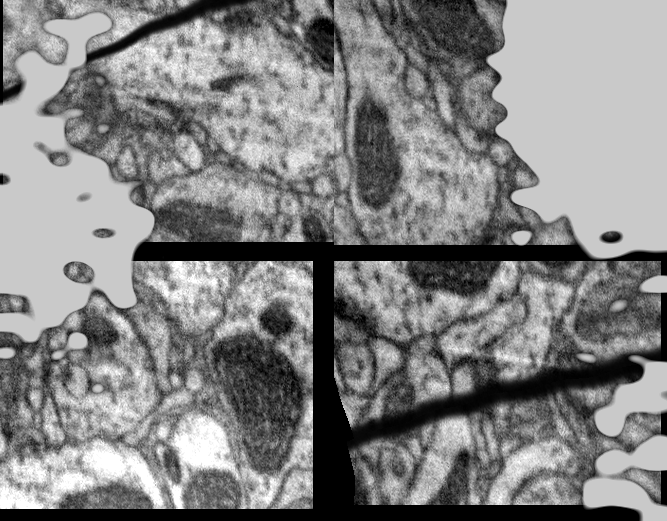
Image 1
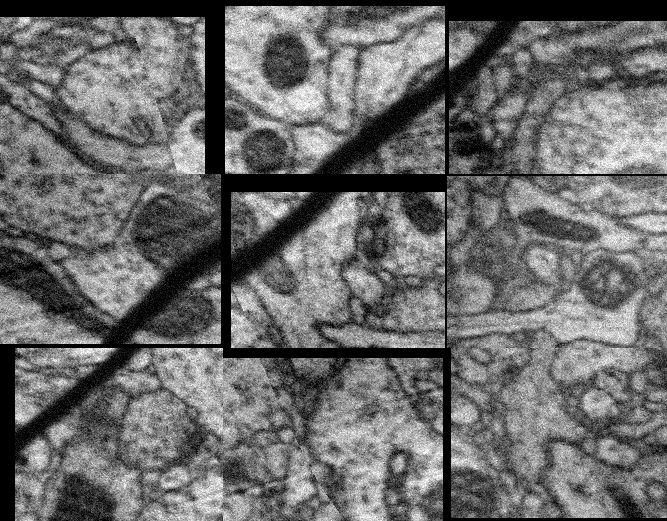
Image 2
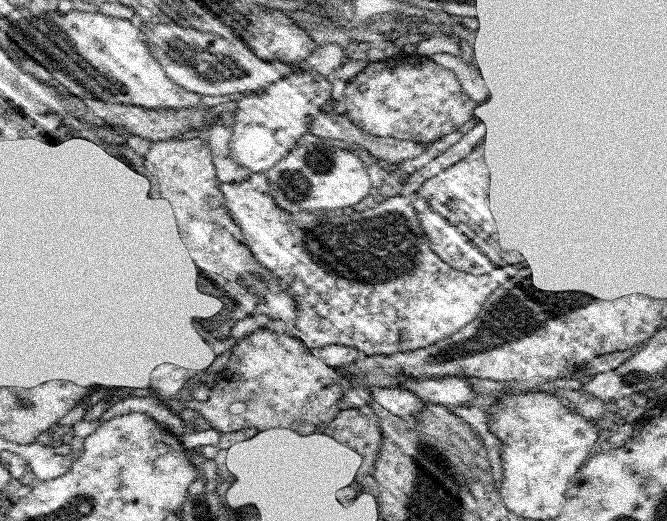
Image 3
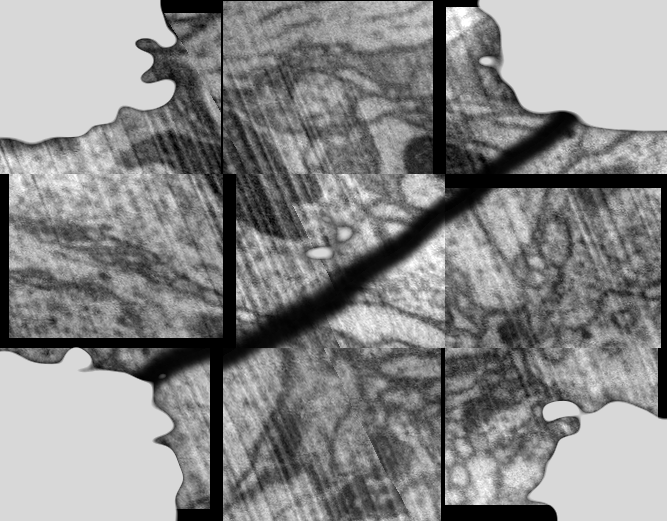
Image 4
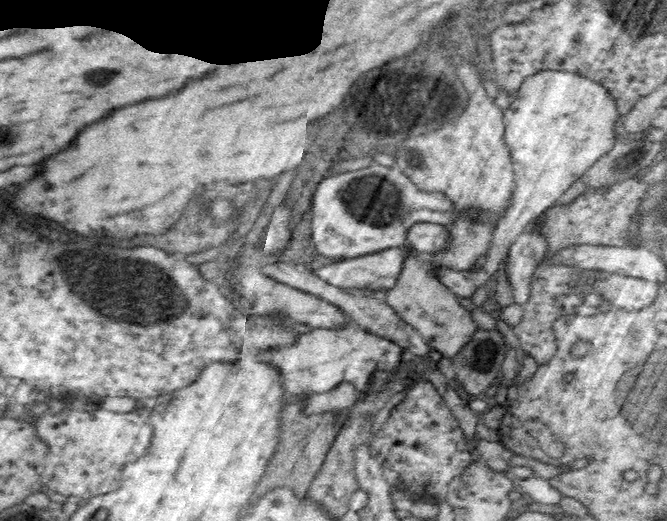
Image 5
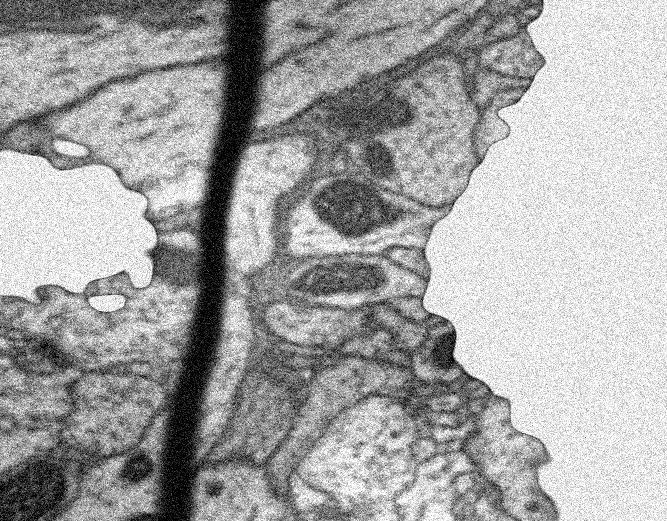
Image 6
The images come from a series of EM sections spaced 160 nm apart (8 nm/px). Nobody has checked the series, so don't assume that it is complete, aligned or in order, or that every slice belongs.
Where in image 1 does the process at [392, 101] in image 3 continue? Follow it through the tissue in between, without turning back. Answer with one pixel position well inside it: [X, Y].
[90, 329]

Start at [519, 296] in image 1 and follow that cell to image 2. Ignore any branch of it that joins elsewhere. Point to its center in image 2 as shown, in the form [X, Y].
[341, 70]

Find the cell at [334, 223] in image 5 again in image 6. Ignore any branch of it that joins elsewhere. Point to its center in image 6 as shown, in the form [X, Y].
[345, 215]

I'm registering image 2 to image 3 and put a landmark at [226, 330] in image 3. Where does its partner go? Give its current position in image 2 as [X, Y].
[287, 299]

